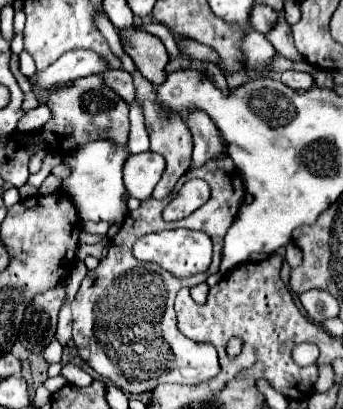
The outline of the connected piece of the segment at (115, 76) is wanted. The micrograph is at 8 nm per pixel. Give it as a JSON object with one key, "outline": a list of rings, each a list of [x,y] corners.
{"outline":[[[109,69],[103,75],[103,81],[109,89],[113,89],[117,95],[121,95],[121,99],[125,99],[125,103],[131,103],[135,99],[135,87],[133,87],[133,77],[123,71],[123,69]]]}

